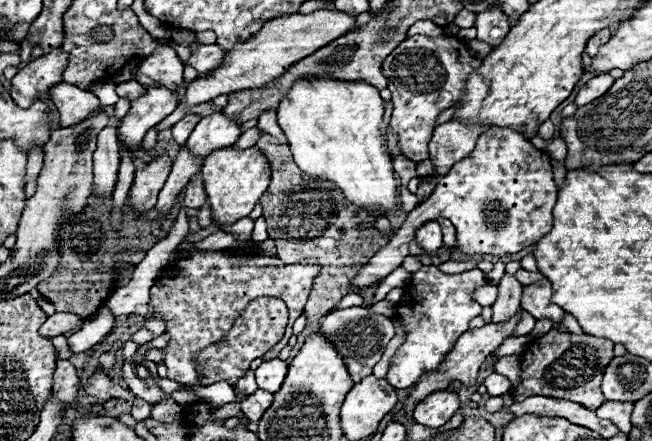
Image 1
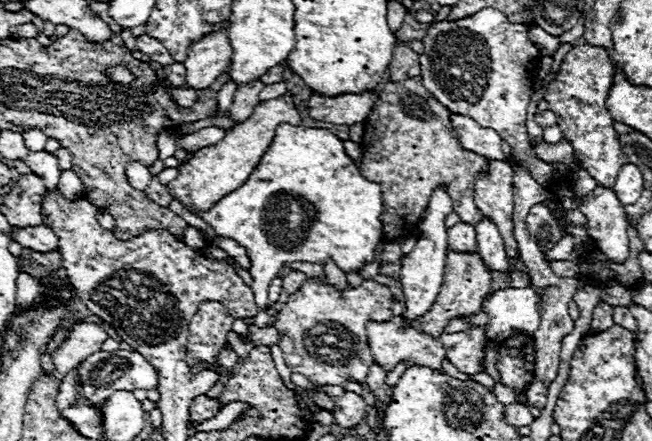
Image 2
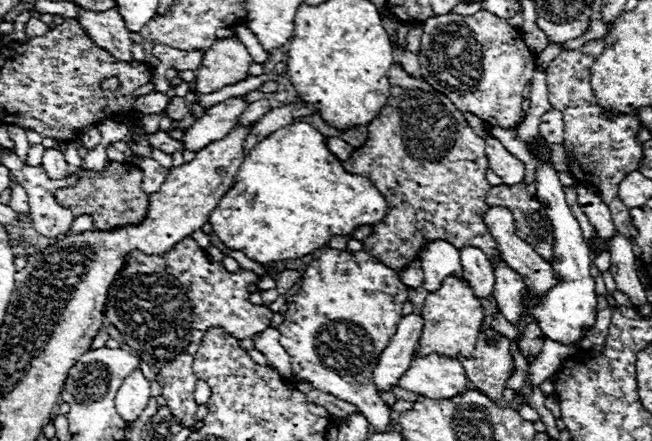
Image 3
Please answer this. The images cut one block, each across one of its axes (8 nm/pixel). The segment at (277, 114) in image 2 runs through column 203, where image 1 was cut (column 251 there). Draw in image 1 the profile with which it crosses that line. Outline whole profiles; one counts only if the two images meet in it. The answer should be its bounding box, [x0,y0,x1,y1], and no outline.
[200,148,270,226]

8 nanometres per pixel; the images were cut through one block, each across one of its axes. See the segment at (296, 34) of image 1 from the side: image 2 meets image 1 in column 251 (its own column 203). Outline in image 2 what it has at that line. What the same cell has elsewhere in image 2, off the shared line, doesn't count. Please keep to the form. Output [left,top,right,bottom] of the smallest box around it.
[184,32,232,88]

